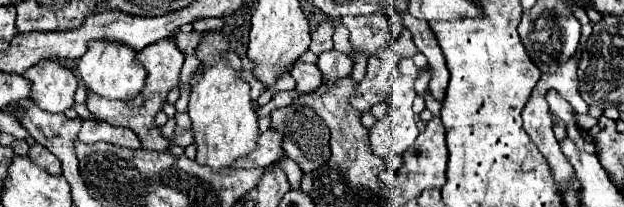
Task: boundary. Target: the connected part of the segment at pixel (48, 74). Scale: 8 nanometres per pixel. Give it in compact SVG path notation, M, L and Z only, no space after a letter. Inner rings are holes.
M41 60L23 74L33 88L33 104L45 112L65 112L73 106L77 78L61 62Z

